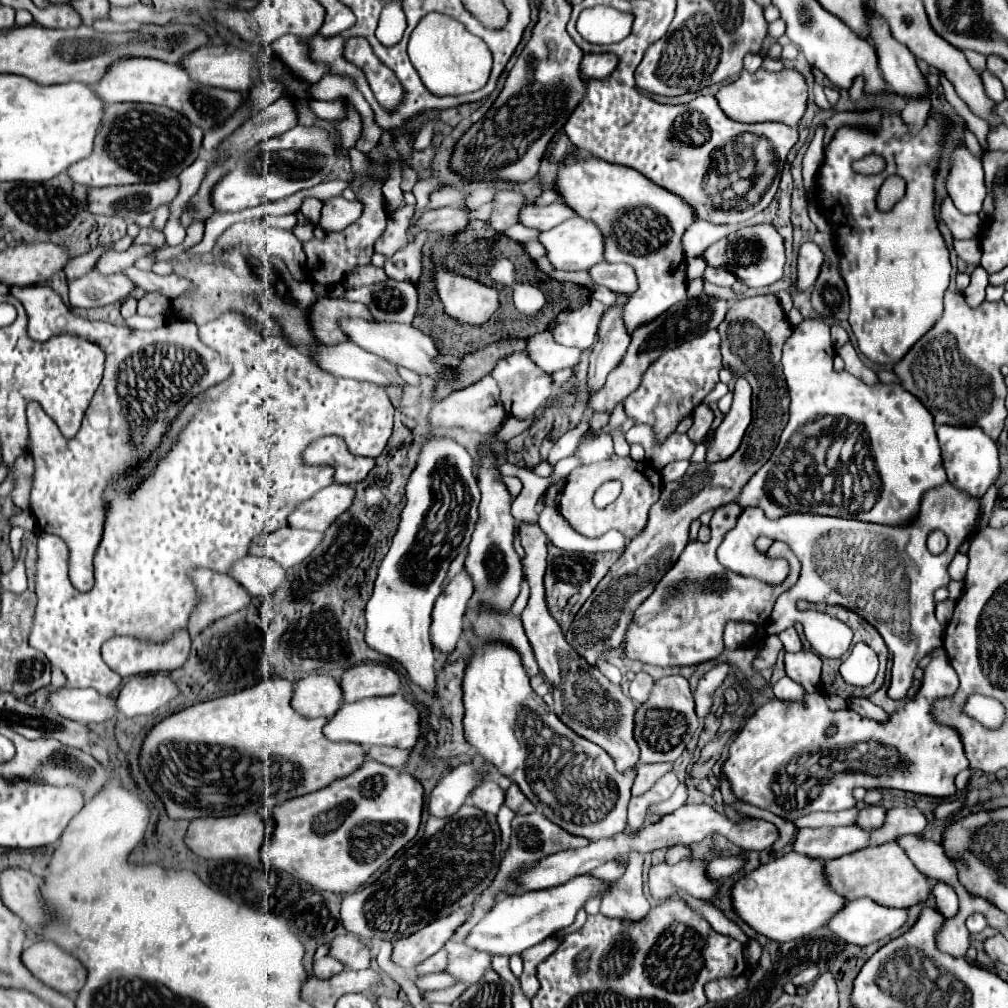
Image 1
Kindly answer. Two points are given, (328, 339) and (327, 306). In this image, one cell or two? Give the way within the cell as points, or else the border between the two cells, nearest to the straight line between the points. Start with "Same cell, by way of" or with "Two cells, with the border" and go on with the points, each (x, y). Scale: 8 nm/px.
Same cell, by way of (324, 323)

